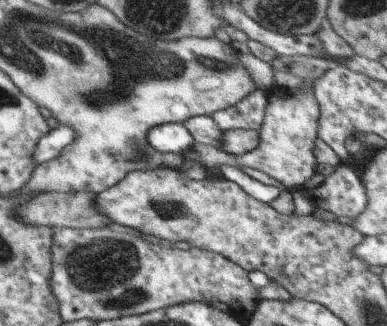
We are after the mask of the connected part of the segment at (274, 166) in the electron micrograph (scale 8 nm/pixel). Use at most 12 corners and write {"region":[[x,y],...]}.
{"region":[[312,84],[274,95],[256,149],[232,155],[192,142],[184,160],[248,167],[286,187],[304,185],[319,105]]}

